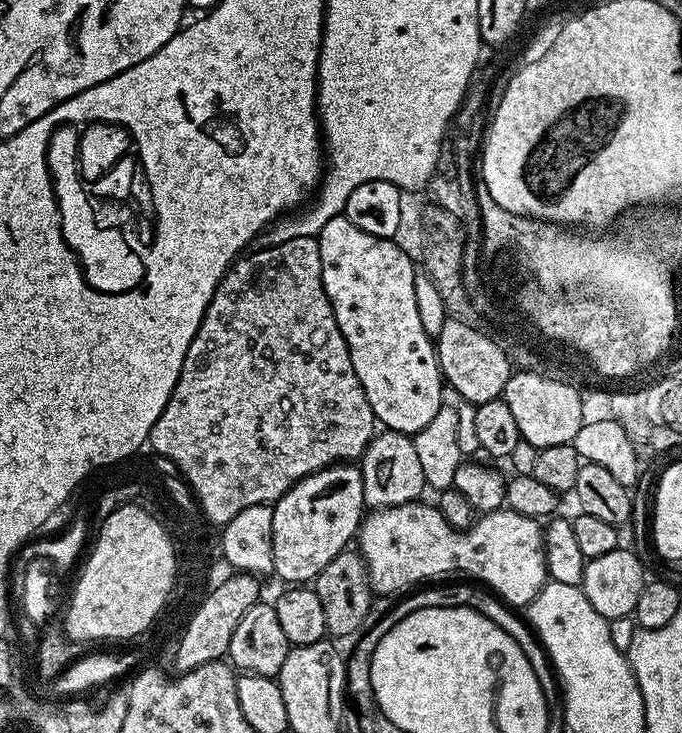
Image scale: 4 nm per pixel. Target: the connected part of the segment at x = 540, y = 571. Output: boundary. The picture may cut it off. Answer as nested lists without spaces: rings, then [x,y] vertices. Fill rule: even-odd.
[[[413,502],[393,508],[377,508],[365,515],[358,533],[358,544],[359,540],[358,551],[368,565],[368,581],[376,594],[400,594],[421,582],[431,581],[428,580],[431,576],[444,576],[447,572],[460,571],[481,580],[485,589],[493,588],[493,593],[507,605],[524,608],[548,581],[547,553],[541,523],[509,508],[483,513],[472,527],[463,530],[451,528],[446,518],[442,518],[439,507],[434,504]]]

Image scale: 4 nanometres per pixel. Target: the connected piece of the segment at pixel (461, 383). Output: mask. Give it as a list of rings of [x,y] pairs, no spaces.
[[[460,318],[448,320],[440,328],[440,333],[435,333],[434,343],[436,345],[436,357],[440,363],[440,375],[447,387],[452,388],[464,400],[469,400],[472,406],[491,400],[499,400],[504,395],[504,387],[514,371],[514,365],[508,360],[505,345],[491,340],[487,331],[481,330],[474,324],[466,325]]]

